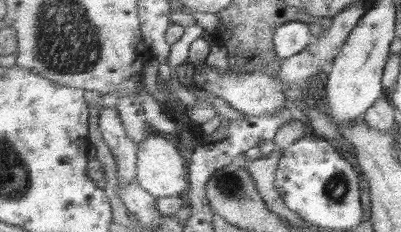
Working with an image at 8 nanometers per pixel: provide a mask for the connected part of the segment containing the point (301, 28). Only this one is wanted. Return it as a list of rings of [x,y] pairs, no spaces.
[[[296,21],[278,29],[275,41],[279,58],[288,60],[302,54],[313,43],[315,37],[313,25]]]

